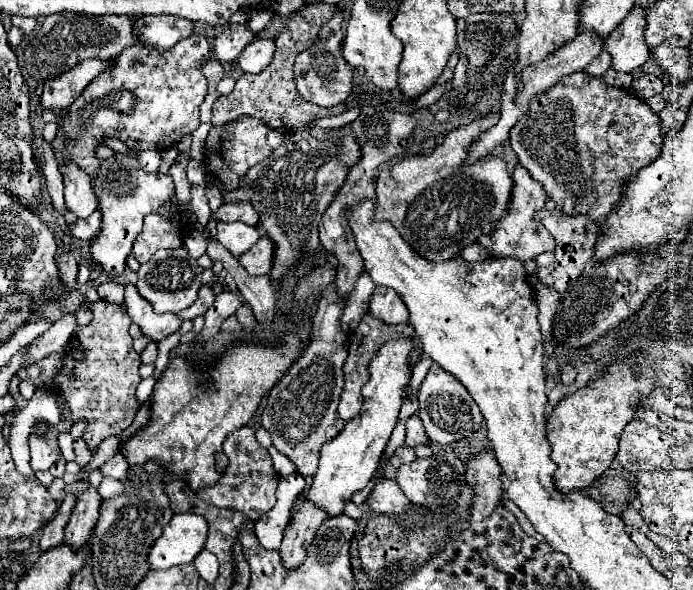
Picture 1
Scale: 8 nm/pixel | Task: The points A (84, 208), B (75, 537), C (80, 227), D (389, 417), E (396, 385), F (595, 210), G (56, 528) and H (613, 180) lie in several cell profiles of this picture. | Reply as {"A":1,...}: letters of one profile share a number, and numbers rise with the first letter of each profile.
{"A":1,"B":2,"C":3,"D":4,"E":4,"F":5,"G":6,"H":5}

